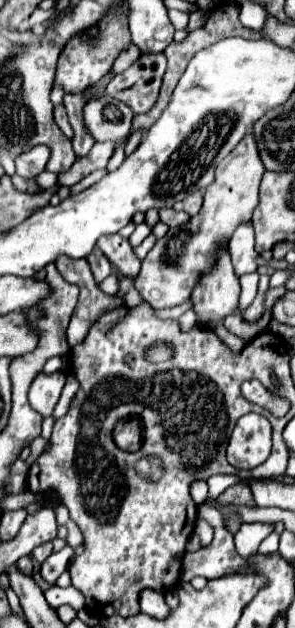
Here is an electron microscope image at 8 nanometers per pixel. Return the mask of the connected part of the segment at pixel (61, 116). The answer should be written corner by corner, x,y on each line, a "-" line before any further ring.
57,104
57,106
55,106
55,122
59,124
61,132
63,132
67,138
73,138
73,128
71,128
69,122
67,122
67,112
65,112
65,106
63,106
63,104

